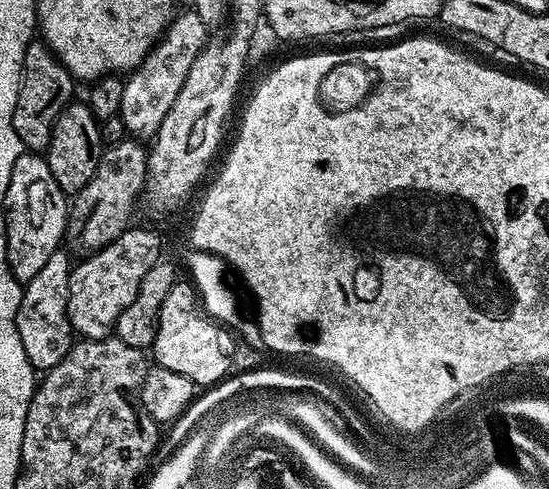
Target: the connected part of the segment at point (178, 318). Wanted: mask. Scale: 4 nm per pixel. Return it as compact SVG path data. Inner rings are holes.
M179 282L168 290L168 298L164 298L164 306L160 306L158 329L152 349L157 367L176 370L176 374L184 374L196 386L214 386L227 375L226 367L230 360L222 349L222 340L218 337L219 325L215 323L203 307L199 292L190 282Z

